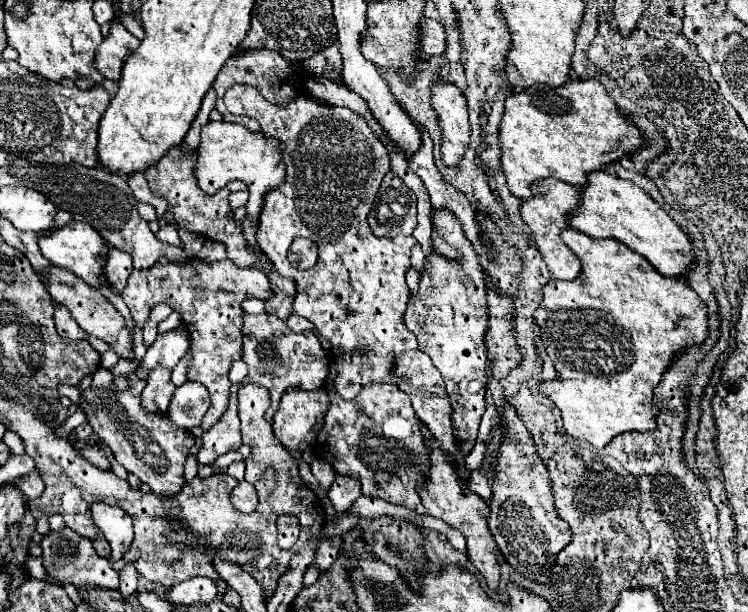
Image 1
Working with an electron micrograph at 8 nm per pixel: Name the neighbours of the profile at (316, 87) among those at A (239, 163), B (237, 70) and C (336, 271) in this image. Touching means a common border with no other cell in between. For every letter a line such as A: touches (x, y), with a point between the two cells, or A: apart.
A: apart
B: touches (305, 86)
C: touches (350, 109)

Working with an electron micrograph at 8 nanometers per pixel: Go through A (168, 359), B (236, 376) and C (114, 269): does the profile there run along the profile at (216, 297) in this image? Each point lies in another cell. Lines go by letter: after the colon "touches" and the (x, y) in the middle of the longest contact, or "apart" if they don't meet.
A: touches (189, 337)
B: touches (229, 369)
C: touches (126, 280)

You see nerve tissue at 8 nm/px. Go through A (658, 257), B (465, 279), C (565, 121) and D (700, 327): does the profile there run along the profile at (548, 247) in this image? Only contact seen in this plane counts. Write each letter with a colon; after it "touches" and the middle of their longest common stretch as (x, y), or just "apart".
A: touches (577, 210)
B: apart
C: touches (550, 177)
D: touches (574, 253)

